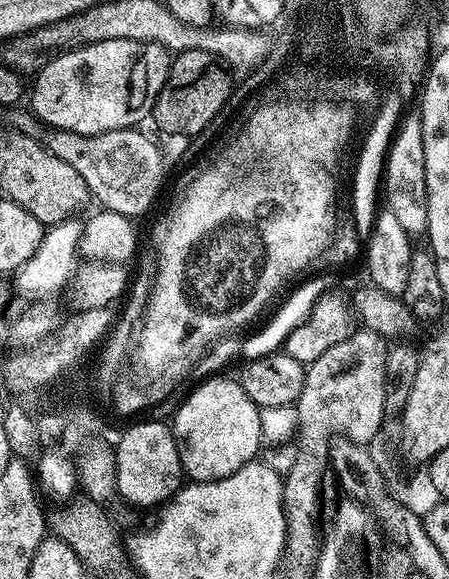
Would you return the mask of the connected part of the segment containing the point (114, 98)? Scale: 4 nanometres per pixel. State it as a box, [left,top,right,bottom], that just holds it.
[30,40,170,135]

